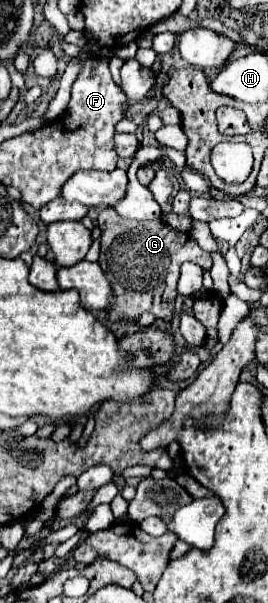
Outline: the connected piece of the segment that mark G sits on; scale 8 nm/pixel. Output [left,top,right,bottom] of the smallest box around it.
[97,210,211,322]

